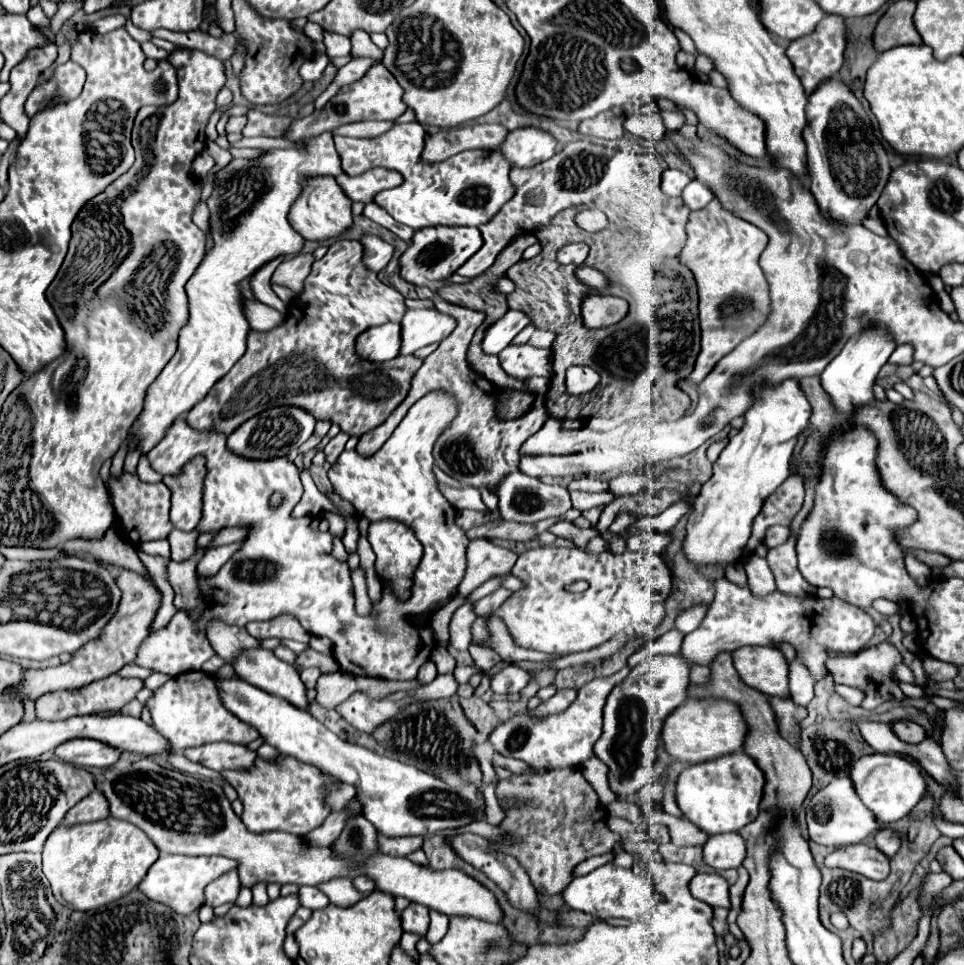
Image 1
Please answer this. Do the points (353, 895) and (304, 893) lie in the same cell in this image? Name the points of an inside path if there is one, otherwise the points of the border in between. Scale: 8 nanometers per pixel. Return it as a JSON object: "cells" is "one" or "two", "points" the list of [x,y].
{"cells":"two","points":[[320,887],[321,892],[324,892],[329,897],[330,903]]}

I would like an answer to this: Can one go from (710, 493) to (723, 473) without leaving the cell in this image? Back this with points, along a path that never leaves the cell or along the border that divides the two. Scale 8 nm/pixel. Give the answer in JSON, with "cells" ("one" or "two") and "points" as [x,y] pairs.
{"cells":"one","points":[[722,486]]}

